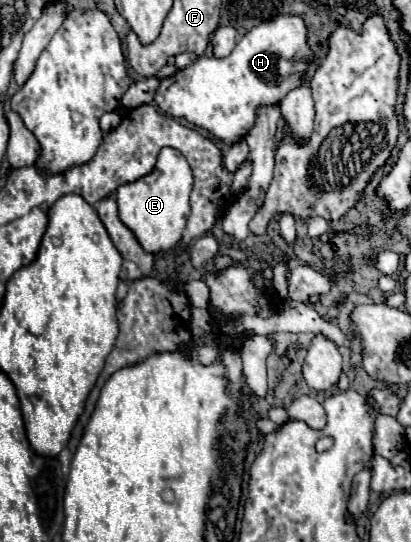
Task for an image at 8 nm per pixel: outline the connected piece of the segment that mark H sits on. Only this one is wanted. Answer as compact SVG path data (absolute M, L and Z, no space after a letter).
M280 16L272 22L262 22L254 26L242 40L236 44L230 56L226 58L198 58L192 66L178 70L174 76L160 80L156 90L156 104L174 118L186 118L190 124L212 132L216 138L224 142L238 142L250 130L252 122L256 120L256 106L270 106L278 104L284 94L300 84L300 76L308 70L310 48L306 44L306 26L304 20L298 16Z

